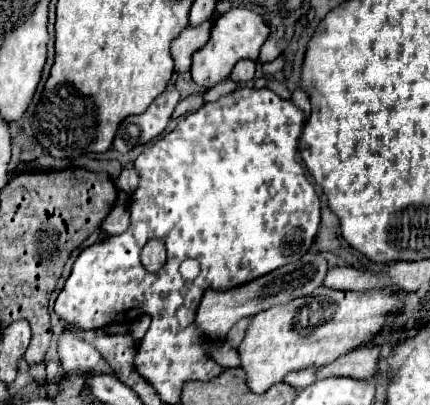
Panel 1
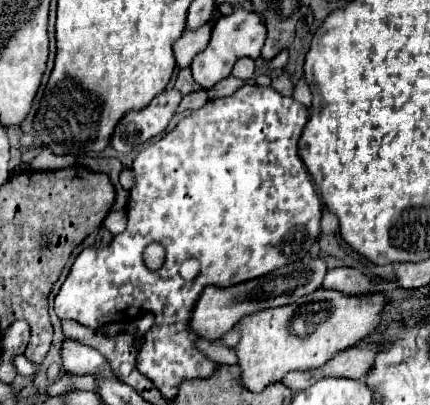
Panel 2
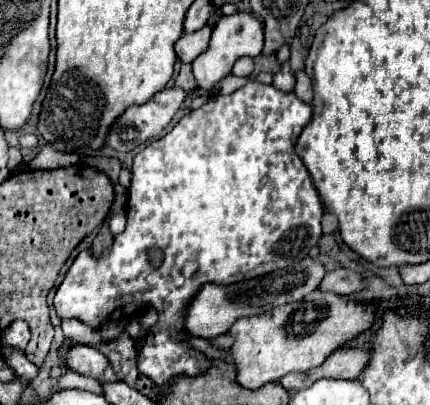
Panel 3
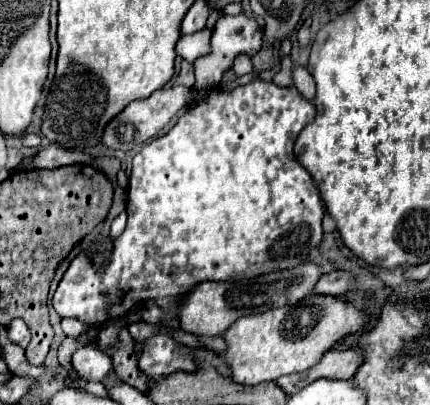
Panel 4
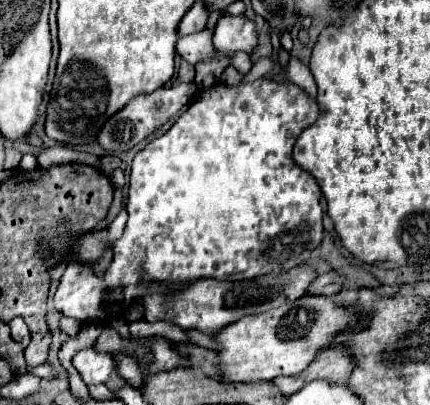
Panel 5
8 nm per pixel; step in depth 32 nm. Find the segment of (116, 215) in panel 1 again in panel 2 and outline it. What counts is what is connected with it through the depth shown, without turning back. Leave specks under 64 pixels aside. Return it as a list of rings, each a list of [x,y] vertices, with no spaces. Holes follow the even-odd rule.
[[[118,210],[118,212],[110,212],[108,214],[108,218],[104,220],[104,226],[116,236],[116,234],[120,234],[120,232],[124,232],[124,228],[126,228],[126,212],[124,210]]]

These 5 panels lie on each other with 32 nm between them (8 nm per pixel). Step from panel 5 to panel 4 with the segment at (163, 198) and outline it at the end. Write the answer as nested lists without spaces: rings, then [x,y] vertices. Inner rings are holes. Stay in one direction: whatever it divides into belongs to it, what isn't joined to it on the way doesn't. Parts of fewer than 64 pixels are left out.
[[[255,79],[254,82],[244,84],[244,86],[236,86],[232,90],[222,90],[222,88],[214,88],[206,94],[206,98],[202,100],[202,104],[190,106],[176,122],[176,126],[164,134],[162,138],[154,138],[150,144],[146,144],[132,162],[132,172],[130,172],[130,182],[128,182],[128,204],[126,204],[126,212],[128,212],[128,224],[126,230],[122,232],[120,238],[114,240],[114,248],[112,248],[112,258],[108,262],[108,266],[104,266],[102,270],[94,270],[92,262],[88,258],[84,258],[82,254],[76,256],[66,274],[62,276],[58,290],[52,298],[52,304],[56,308],[56,312],[60,316],[70,316],[76,318],[80,322],[84,322],[86,326],[98,326],[102,322],[106,322],[108,316],[108,308],[110,308],[110,296],[124,296],[126,292],[132,292],[130,302],[132,304],[140,304],[142,300],[146,300],[148,296],[154,298],[164,310],[164,318],[162,322],[168,326],[178,326],[176,322],[176,314],[168,314],[168,308],[176,308],[178,300],[184,296],[184,292],[188,292],[192,286],[196,286],[198,282],[204,280],[216,280],[216,282],[240,282],[240,280],[248,280],[248,278],[256,278],[260,274],[268,274],[272,270],[286,270],[292,268],[294,264],[302,264],[304,260],[308,260],[308,254],[312,248],[316,248],[322,240],[322,216],[324,216],[324,206],[322,206],[322,198],[320,198],[320,190],[314,184],[312,176],[298,164],[296,156],[294,156],[294,142],[300,134],[302,128],[306,128],[306,124],[312,124],[312,120],[316,118],[316,106],[306,100],[296,86],[276,86],[274,82],[264,82],[261,79]]]

